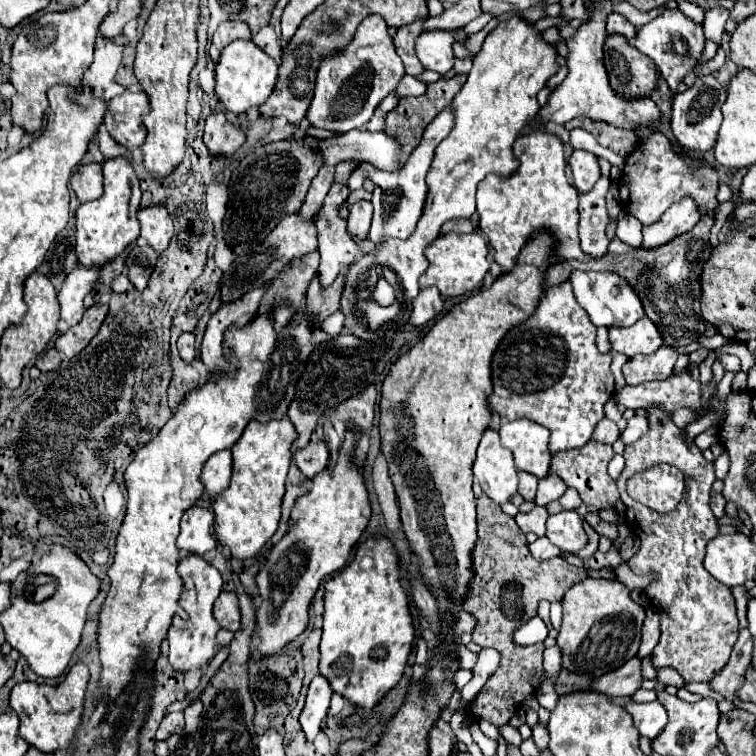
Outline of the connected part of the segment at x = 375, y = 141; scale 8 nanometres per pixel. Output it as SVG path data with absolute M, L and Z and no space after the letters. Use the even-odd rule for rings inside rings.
M351 130L341 136L317 140L317 148L323 164L339 164L345 160L355 162L371 162L379 170L399 170L403 162L399 160L401 150L399 142L385 132L367 132L367 130Z

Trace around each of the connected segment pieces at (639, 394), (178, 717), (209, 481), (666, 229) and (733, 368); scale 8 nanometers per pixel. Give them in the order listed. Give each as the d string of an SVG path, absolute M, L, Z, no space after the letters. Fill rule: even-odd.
M709 350L707 358L701 364L701 376L699 380L693 380L687 374L681 376L669 376L661 382L645 382L639 386L625 386L617 398L617 404L623 404L625 408L645 408L651 404L663 406L669 414L673 414L681 406L699 408L701 396L699 386L703 382L711 382L713 378L712 365L716 361L714 350Z
M173 712L167 714L163 718L163 722L159 724L157 730L157 740L167 740L171 734L183 734L185 732L185 720L183 720L183 712Z
M219 450L219 454L211 456L205 462L203 474L199 478L203 478L203 488L205 488L209 502L213 502L229 486L231 466L233 466L231 450Z
M683 198L663 218L651 226L643 228L643 248L655 248L661 244L667 244L675 236L691 230L699 222L701 214L699 208L695 206L693 198Z
M719 354L717 358L721 362L721 366L727 370L727 372L741 372L741 362L737 356L731 356L731 354Z

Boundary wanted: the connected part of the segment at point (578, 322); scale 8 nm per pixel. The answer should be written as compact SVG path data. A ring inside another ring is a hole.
M563 282L559 286L547 288L535 312L525 322L513 326L499 342L491 358L493 394L487 398L487 404L501 418L507 420L529 418L545 426L551 432L549 436L551 454L581 448L589 442L593 428L603 418L603 404L613 396L613 374L609 366L611 366L611 354L609 352L603 354L597 350L595 326L587 318L587 312L583 312L575 302L571 284Z

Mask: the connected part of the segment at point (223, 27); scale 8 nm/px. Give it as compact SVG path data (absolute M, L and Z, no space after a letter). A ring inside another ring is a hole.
M223 22L223 24L219 24L219 28L215 30L215 34L211 38L211 46L209 46L211 60L217 62L221 56L221 50L237 38L251 40L251 32L249 32L249 26L245 22Z

